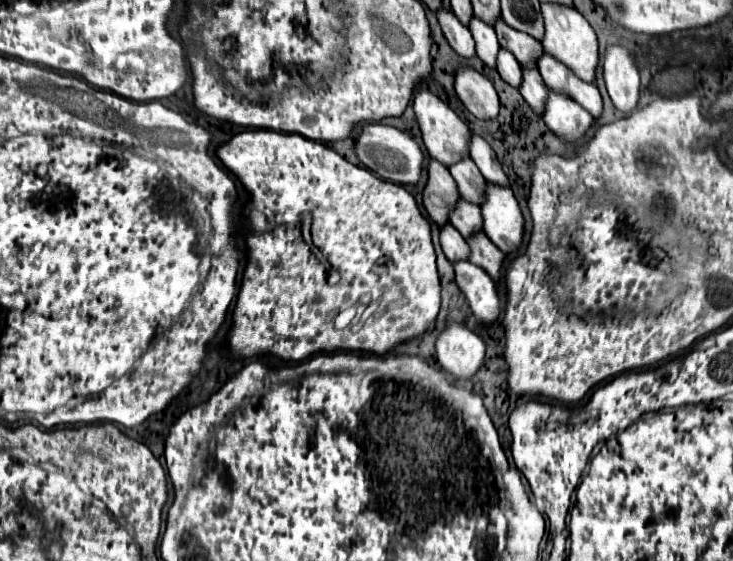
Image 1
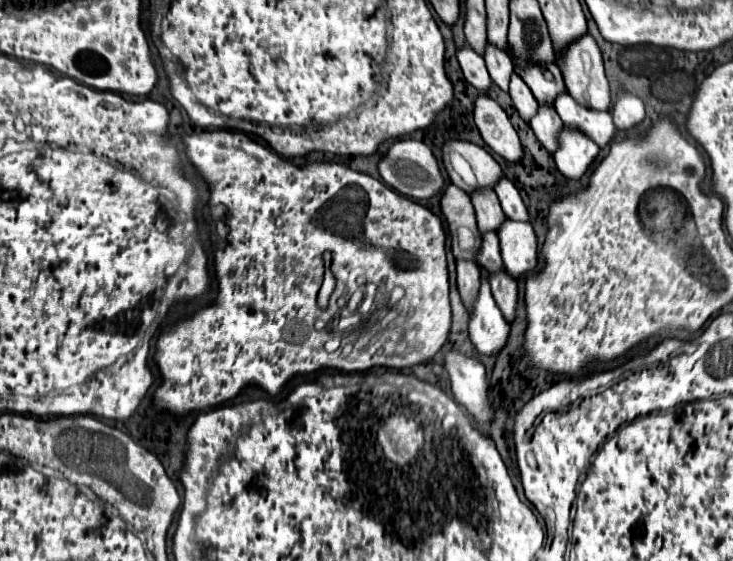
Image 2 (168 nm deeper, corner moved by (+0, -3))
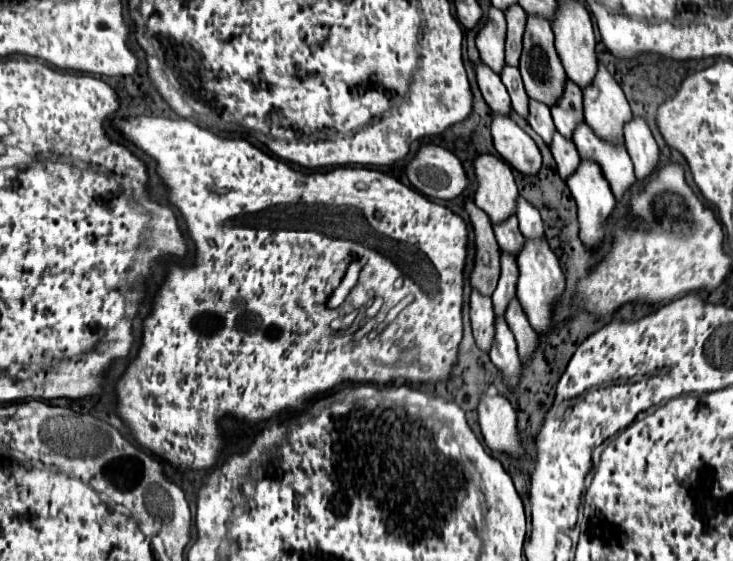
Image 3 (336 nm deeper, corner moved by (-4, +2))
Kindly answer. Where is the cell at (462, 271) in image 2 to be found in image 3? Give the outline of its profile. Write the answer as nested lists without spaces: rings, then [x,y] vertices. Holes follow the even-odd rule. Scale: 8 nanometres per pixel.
[[[473,288],[469,304],[471,304],[471,326],[473,326],[475,342],[481,350],[487,352],[487,348],[491,346],[493,320],[495,320],[491,296],[483,296],[479,290]]]

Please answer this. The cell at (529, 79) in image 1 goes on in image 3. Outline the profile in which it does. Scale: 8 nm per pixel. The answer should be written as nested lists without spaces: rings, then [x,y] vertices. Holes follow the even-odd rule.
[[[555,130],[549,148],[551,148],[551,154],[553,154],[555,162],[557,162],[559,174],[563,176],[563,180],[567,180],[567,176],[573,172],[575,164],[579,164],[579,160],[581,160],[581,158],[579,158],[579,152],[577,152],[577,148],[575,148],[575,144],[573,144],[573,140],[561,136],[561,134]]]

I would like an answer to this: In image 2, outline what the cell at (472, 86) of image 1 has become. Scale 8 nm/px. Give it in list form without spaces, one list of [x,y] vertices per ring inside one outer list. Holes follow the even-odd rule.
[[[477,97],[475,101],[475,123],[481,131],[483,141],[509,163],[523,159],[523,147],[517,131],[513,129],[507,113],[491,97]]]

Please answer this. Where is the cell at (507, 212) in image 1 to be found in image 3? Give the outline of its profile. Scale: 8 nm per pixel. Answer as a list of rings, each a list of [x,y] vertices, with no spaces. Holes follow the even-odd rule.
[[[527,238],[517,254],[517,268],[519,268],[519,280],[517,280],[519,302],[523,304],[523,310],[527,312],[527,318],[531,320],[535,332],[547,332],[553,314],[551,302],[565,290],[565,276],[559,268],[559,260],[551,252],[545,238]]]

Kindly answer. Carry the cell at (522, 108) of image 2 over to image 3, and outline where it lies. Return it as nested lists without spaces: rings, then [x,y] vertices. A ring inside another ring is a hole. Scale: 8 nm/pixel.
[[[529,100],[529,116],[527,116],[529,126],[549,144],[551,142],[551,132],[555,130],[555,124],[551,120],[549,106],[537,100]]]

